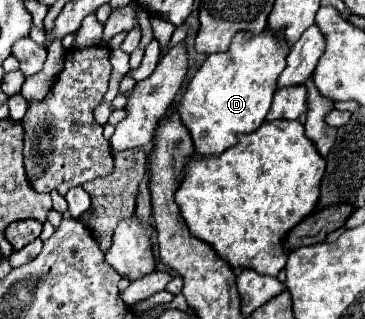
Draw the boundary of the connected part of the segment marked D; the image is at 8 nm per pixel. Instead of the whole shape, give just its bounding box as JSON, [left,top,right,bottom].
[177,30,289,154]

